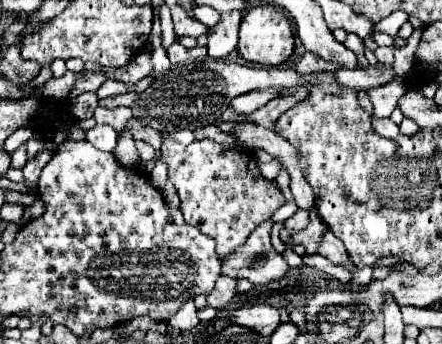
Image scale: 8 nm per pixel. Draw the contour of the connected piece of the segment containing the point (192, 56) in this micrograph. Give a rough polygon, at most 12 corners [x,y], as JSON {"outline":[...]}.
{"outline":[[174,42],[168,48],[172,64],[204,60],[206,48],[184,48]]}

